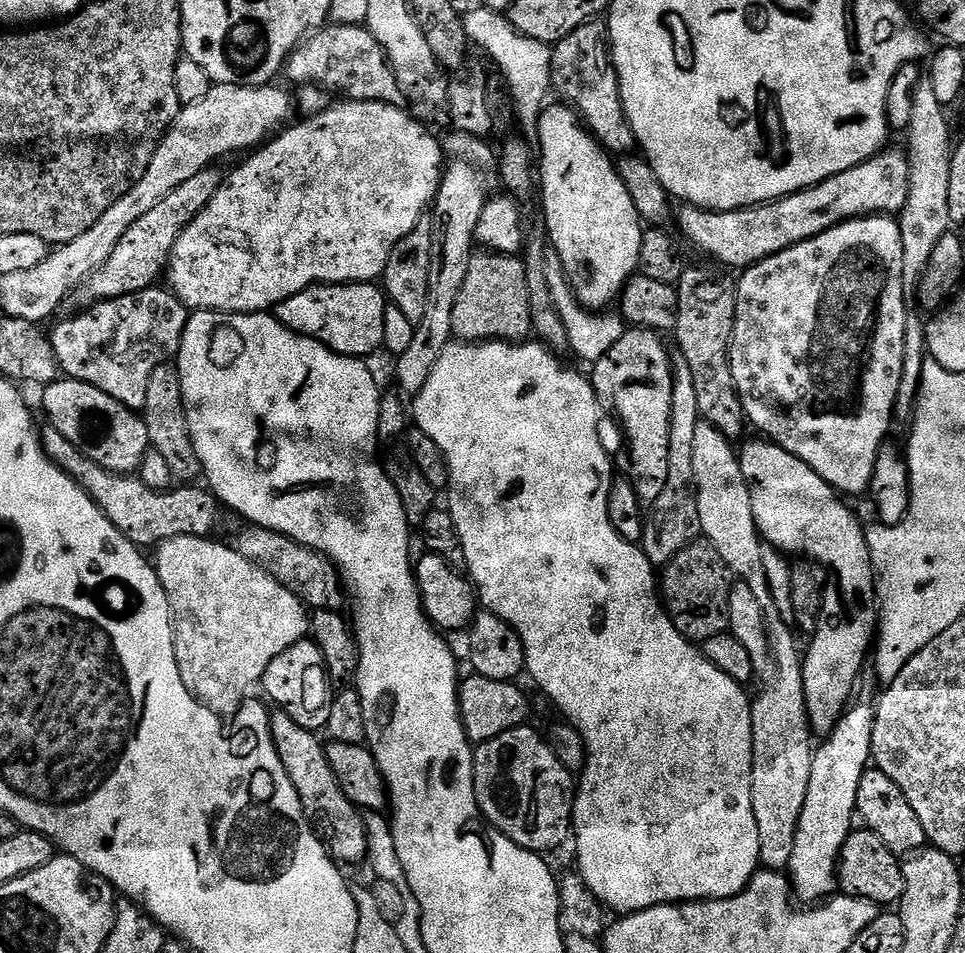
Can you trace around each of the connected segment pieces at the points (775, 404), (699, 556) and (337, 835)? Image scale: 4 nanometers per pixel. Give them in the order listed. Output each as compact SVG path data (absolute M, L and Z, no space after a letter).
M891 215L887 216L861 216L858 220L847 220L844 224L834 226L830 230L826 230L822 234L818 234L814 238L810 238L806 242L798 242L798 246L790 246L784 252L774 254L770 258L766 258L762 262L758 262L753 268L743 269L742 275L739 277L736 286L736 317L734 318L734 330L732 331L732 351L728 353L730 358L730 370L734 378L734 386L740 395L740 401L744 407L744 414L749 425L752 424L757 428L761 437L767 438L771 443L777 444L779 448L784 448L790 454L794 454L802 462L806 462L806 466L810 466L810 470L814 470L814 474L821 476L824 481L837 493L848 496L860 496L869 491L872 486L872 475L874 474L874 462L878 458L880 449L884 447L889 439L888 427L894 424L894 413L896 410L896 399L898 398L898 382L902 382L902 362L904 361L904 339L906 338L906 322L910 315L910 309L904 299L906 293L904 290L904 267L902 266L902 234L900 233L899 223Z
M693 542L664 565L658 580L658 592L662 597L664 610L675 628L687 640L703 642L706 638L714 638L714 634L729 631L728 603L732 585L730 573L712 545Z
M276 710L271 713L272 741L278 750L278 758L282 758L282 766L286 766L286 774L290 782L294 782L294 790L298 790L298 798L302 802L302 810L308 823L316 830L316 835L324 842L332 859L341 865L356 864L368 854L368 834L364 829L361 809L346 798L342 786L338 786L338 778L334 778L334 770L330 770L328 753L325 745L320 745L320 736L308 732L290 714Z

